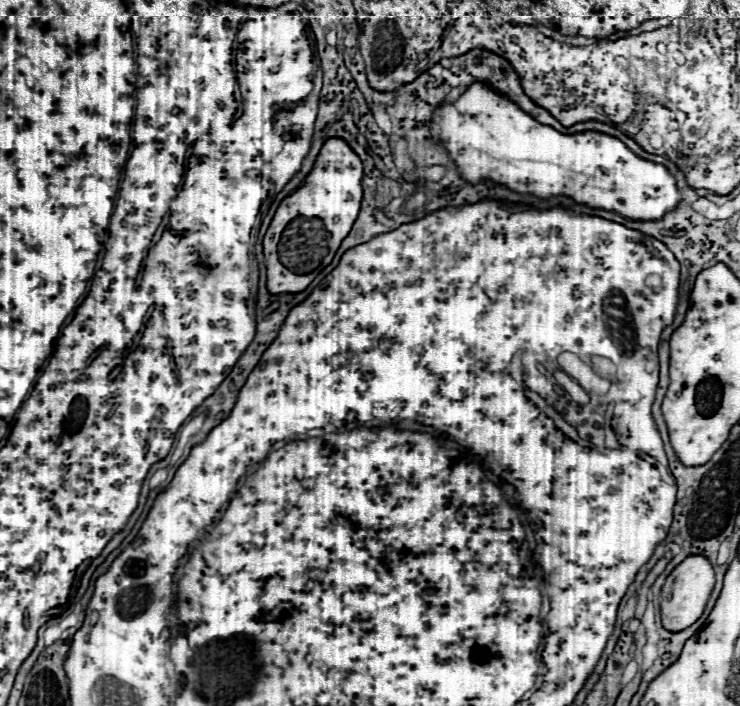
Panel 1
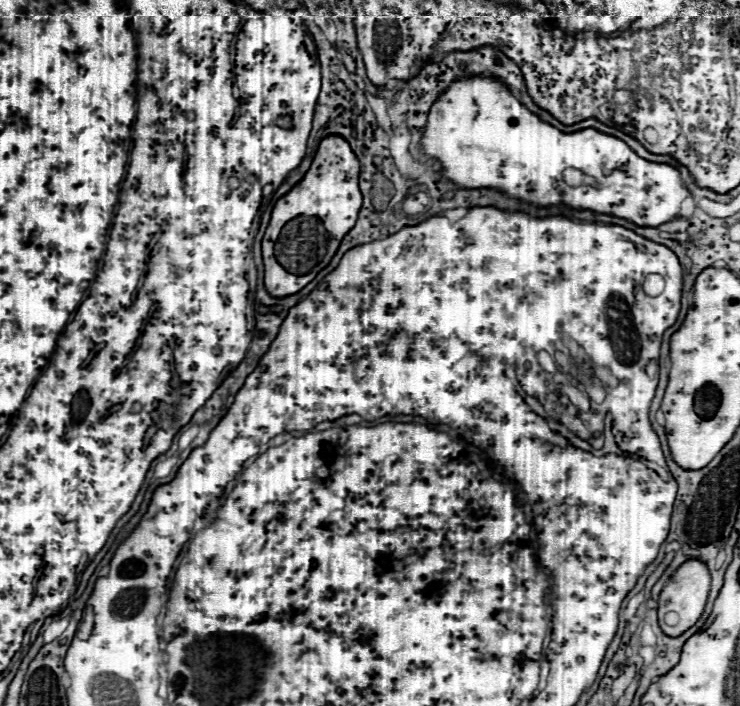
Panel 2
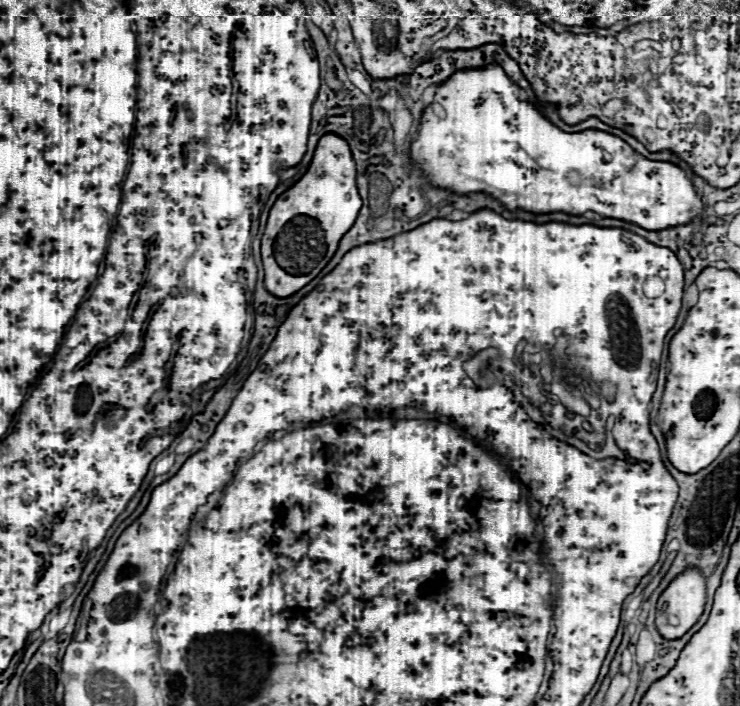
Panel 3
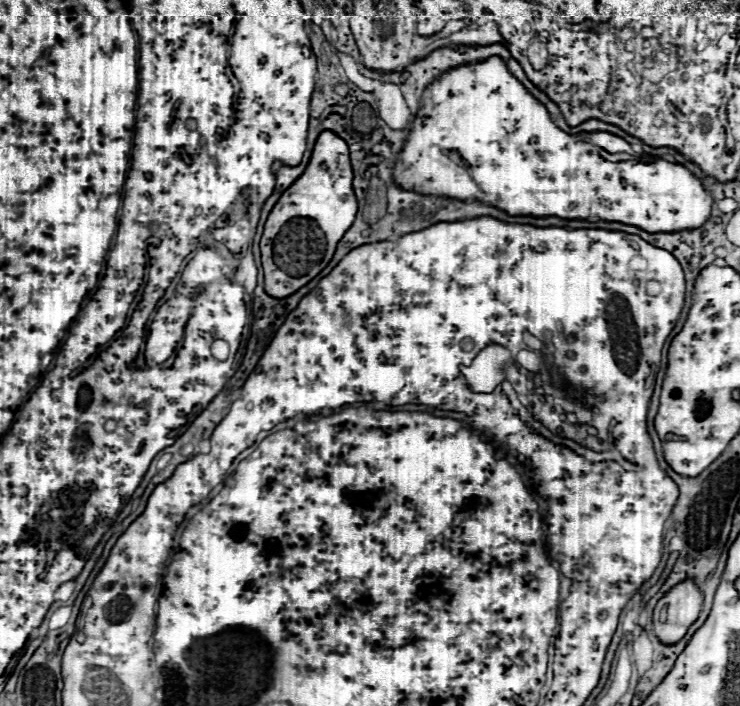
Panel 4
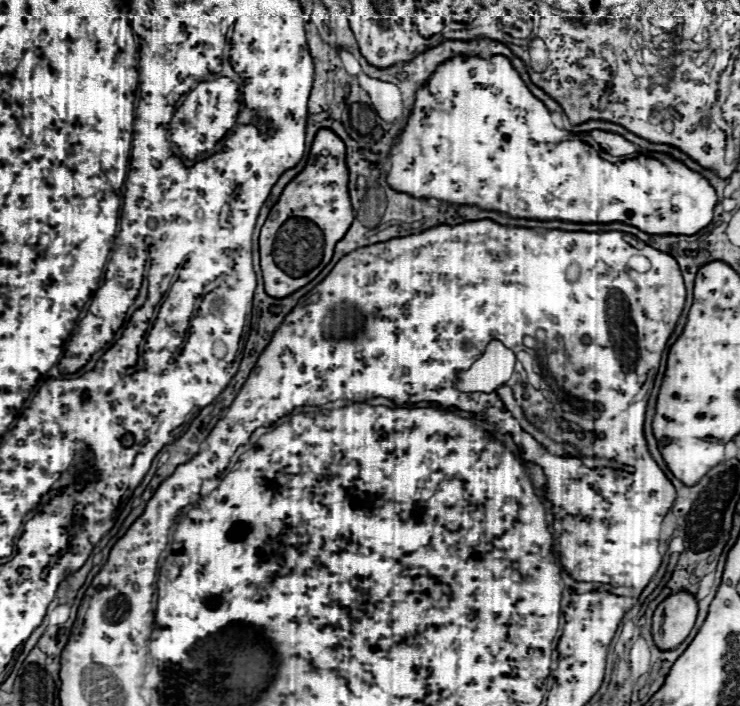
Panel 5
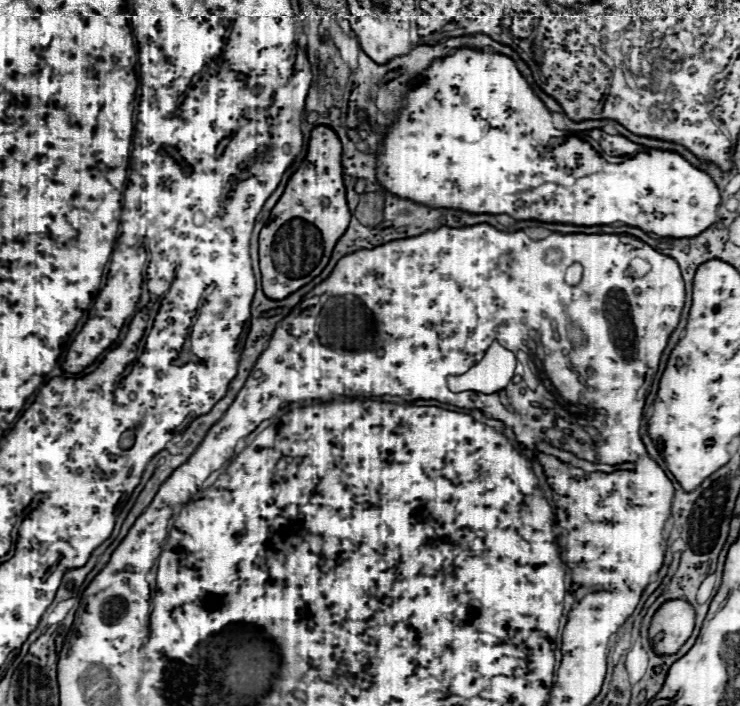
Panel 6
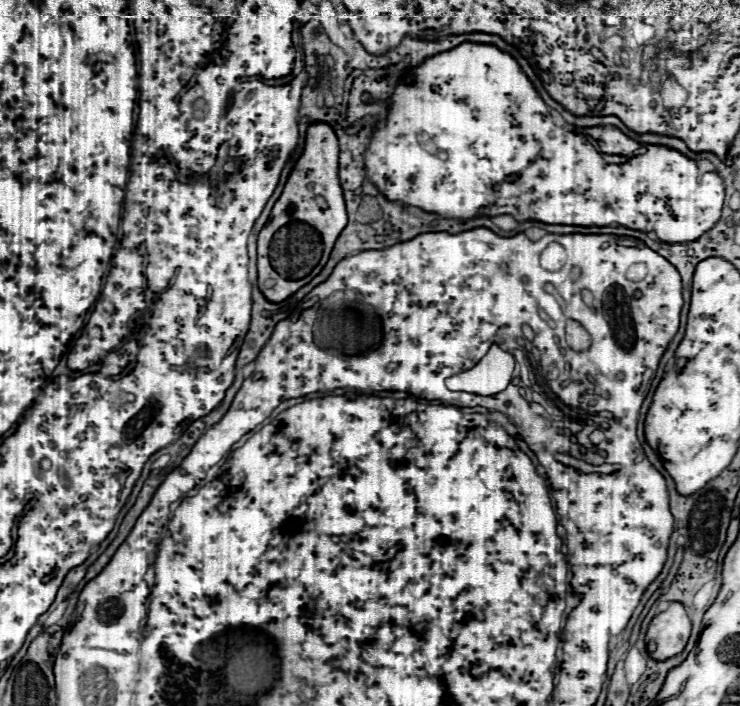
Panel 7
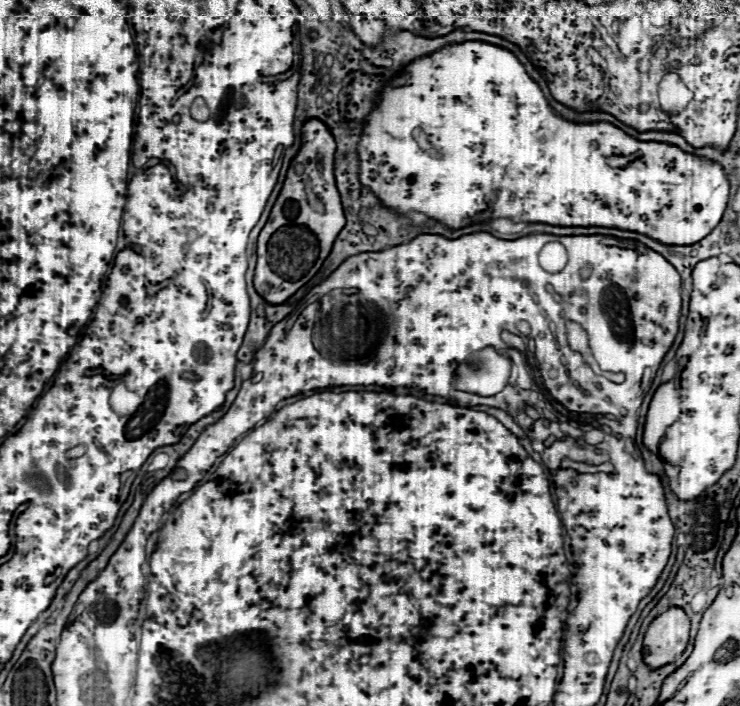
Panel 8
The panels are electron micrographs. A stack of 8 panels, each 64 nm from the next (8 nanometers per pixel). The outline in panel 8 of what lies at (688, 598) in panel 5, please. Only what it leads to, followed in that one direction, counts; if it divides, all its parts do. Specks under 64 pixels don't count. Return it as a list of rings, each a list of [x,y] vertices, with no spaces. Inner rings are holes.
[[[668,608],[654,618],[644,634],[644,664],[648,668],[662,668],[686,650],[690,632],[690,618],[682,608]]]

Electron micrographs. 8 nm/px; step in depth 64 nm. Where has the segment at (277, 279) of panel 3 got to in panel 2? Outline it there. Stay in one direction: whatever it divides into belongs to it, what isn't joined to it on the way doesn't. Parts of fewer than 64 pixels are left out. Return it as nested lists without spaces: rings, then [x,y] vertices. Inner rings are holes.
[[[328,136],[320,142],[306,176],[276,202],[270,226],[262,240],[266,270],[264,284],[272,296],[290,296],[300,292],[322,268],[330,264],[340,240],[352,230],[358,210],[362,208],[358,174],[360,164],[350,150],[350,144],[340,136]],[[322,210],[328,214],[318,214]]]

